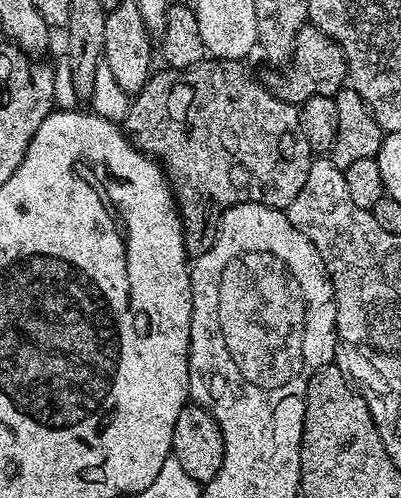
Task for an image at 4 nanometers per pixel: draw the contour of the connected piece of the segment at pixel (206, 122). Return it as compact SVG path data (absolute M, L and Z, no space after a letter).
M207 58L198 63L194 68L167 69L155 71L149 78L141 91L135 93L130 103L128 114L122 121L122 129L126 133L127 140L146 155L161 163L162 170L170 185L170 191L174 193L174 201L178 204L178 212L182 216L182 233L184 234L184 246L186 255L190 258L197 258L200 254L208 254L216 242L218 221L227 208L237 204L256 202L269 208L287 209L291 202L300 194L304 182L308 178L308 170L312 163L312 153L308 146L308 138L304 138L302 123L298 117L299 109L293 104L284 102L279 96L275 96L261 79L258 80L245 68L242 60L220 60Z

